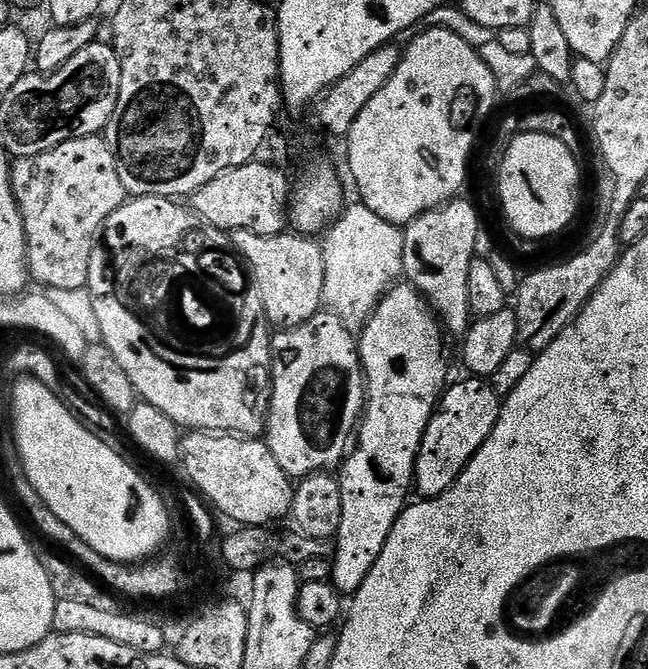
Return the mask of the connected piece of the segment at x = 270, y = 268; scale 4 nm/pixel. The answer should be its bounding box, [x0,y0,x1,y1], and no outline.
[230,230,326,329]

